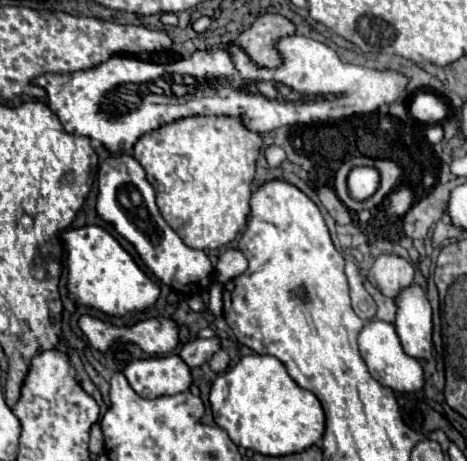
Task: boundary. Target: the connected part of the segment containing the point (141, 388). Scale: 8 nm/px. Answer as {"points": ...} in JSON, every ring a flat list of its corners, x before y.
{"points":[[176,353,130,361,124,375,140,397,152,399,184,393,192,385,192,371]]}

